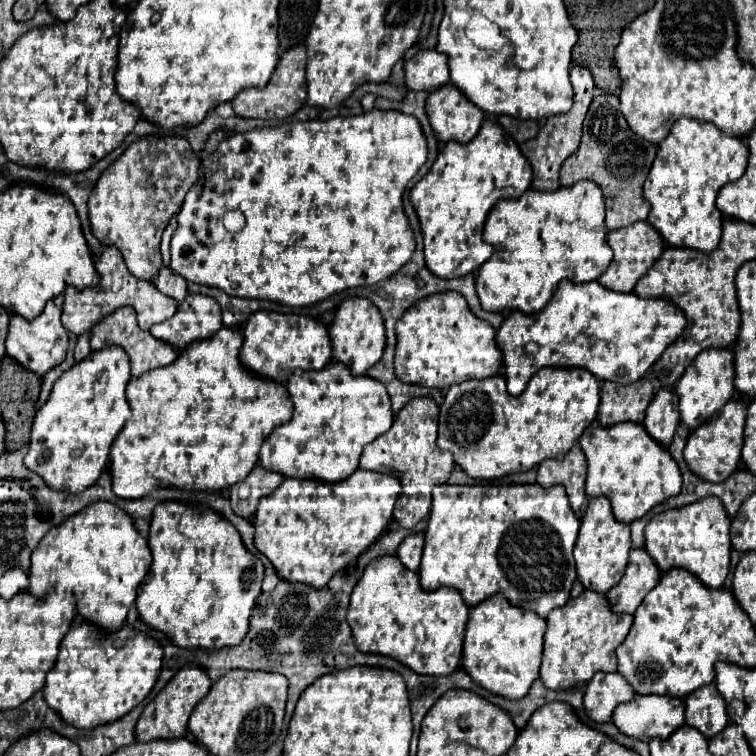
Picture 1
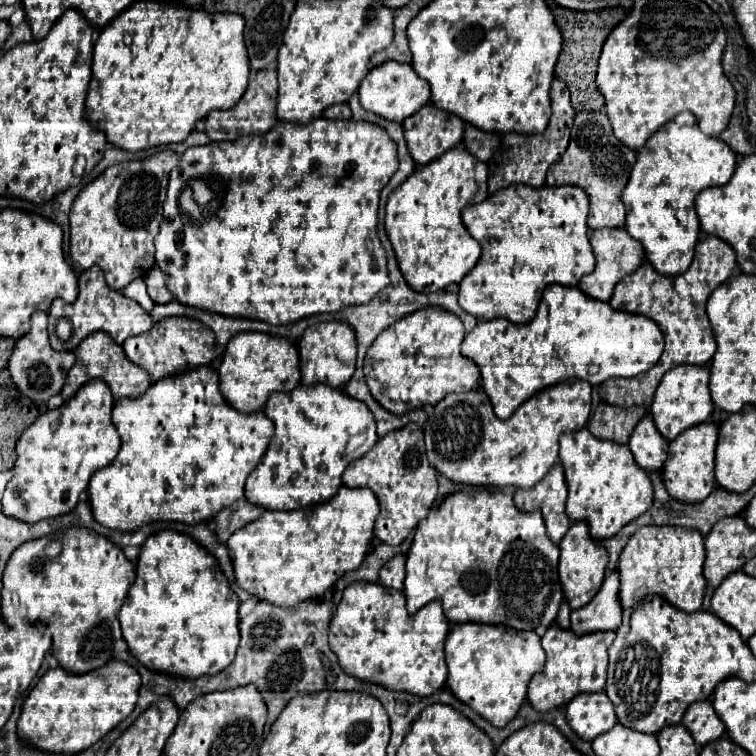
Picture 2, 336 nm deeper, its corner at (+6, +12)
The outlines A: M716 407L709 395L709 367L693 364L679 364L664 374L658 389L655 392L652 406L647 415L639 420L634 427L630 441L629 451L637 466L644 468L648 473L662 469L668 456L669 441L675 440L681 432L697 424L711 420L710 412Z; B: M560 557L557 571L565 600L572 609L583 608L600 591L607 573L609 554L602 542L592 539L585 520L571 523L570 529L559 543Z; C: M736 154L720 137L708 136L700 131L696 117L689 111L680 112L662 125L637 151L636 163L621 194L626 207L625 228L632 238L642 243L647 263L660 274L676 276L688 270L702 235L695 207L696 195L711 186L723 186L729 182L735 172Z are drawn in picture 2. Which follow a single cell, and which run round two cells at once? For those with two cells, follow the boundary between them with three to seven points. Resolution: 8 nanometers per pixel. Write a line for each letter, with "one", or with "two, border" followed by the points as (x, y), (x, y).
A: two, border (648, 412), (655, 423), (655, 428), (669, 440)
B: one
C: one

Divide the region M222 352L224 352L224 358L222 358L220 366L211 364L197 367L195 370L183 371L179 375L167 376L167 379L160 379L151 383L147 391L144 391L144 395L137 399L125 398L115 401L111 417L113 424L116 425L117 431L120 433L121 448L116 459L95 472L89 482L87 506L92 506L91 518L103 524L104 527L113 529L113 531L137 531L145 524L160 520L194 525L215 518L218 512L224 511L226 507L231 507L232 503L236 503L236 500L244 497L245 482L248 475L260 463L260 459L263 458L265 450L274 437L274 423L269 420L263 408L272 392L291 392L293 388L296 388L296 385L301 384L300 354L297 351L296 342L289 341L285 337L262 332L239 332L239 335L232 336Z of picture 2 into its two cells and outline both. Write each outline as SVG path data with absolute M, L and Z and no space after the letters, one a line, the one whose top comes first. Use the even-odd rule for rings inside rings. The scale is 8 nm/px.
M239 332L225 347L222 364L217 364L220 391L236 410L253 413L263 410L272 392L291 392L301 384L300 354L296 342L262 332Z
M214 364L197 367L195 370L183 371L179 375L167 376L167 379L156 380L155 383L150 384L147 391L144 391L144 395L137 399L125 398L115 401L111 417L113 424L116 425L117 431L120 433L121 448L111 464L100 468L92 476L87 487L89 494L87 506L92 506L91 518L103 524L104 527L113 529L113 531L137 531L145 524L160 520L194 525L215 518L218 512L224 511L226 507L231 507L232 503L236 503L236 500L244 497L245 482L248 475L260 463L260 459L263 458L265 450L269 447L275 431L274 423L269 420L263 410L244 413L228 404L226 398L222 395L222 391L220 391L219 375Z

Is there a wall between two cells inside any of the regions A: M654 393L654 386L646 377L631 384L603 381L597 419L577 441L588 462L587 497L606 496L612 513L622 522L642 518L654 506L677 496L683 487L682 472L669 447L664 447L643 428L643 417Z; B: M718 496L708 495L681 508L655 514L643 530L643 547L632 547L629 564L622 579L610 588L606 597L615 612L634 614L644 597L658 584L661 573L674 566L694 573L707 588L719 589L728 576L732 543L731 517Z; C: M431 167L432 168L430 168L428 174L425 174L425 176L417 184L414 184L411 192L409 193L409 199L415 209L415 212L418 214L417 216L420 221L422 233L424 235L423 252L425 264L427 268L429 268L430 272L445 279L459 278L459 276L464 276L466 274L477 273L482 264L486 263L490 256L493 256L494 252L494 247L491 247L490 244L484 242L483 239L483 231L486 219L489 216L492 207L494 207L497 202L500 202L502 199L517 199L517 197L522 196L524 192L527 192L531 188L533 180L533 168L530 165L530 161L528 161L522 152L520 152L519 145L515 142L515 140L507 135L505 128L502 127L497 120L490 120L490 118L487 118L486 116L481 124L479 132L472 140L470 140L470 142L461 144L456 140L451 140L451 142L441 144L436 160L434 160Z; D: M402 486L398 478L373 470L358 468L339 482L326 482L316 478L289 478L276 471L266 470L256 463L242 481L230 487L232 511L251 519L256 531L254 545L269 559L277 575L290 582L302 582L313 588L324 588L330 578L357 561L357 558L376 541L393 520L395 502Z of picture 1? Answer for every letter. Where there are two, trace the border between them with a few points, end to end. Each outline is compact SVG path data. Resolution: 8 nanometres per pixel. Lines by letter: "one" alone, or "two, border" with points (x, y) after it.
A: two, border (595, 420), (602, 425), (610, 425), (626, 420), (642, 423)
B: two, border (643, 547), (652, 559), (661, 572)
C: one
D: two, border (285, 477), (258, 501), (252, 519)

